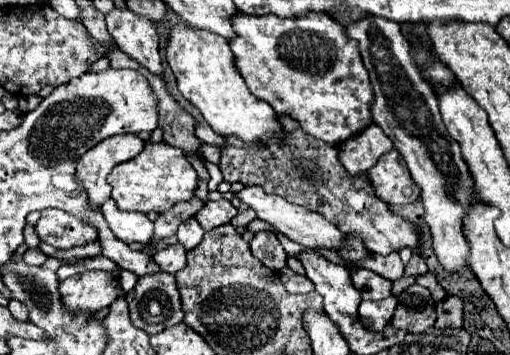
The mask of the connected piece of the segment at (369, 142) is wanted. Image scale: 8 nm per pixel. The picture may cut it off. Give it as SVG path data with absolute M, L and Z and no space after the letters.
M372 123L362 133L350 137L348 141L344 141L340 145L338 159L344 165L344 169L348 171L348 175L360 177L372 165L376 165L380 155L384 155L392 149L394 149L394 145L392 145L390 137L386 137L386 133L382 133L382 129L378 129L378 125Z

